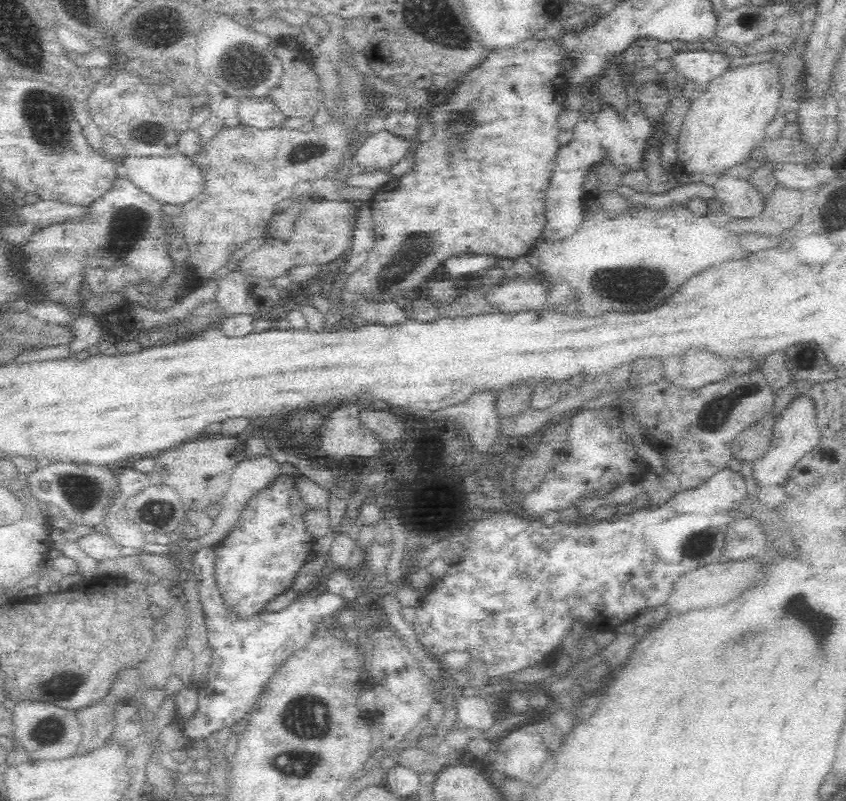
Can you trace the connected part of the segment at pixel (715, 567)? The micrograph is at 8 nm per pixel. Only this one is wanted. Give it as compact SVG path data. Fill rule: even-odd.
M726 562L726 564L708 564L702 566L698 570L692 570L684 576L680 576L666 600L666 608L668 610L676 610L676 612L686 612L692 608L704 608L704 606L716 606L716 604L724 604L730 602L734 596L738 596L746 586L750 586L756 578L760 578L756 562Z

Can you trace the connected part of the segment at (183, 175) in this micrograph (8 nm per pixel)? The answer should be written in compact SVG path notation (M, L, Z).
M175 152L171 156L150 156L136 158L127 156L120 163L120 169L134 181L144 192L158 200L164 207L180 207L200 196L206 188L206 176L202 169L196 165L195 160L190 160L189 155Z

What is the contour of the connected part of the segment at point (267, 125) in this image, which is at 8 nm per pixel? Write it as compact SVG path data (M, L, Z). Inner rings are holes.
M271 95L241 99L237 102L237 108L237 122L259 130L284 127L290 117L280 110Z

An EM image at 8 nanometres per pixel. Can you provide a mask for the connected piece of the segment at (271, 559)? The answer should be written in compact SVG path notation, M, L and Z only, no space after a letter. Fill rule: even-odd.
M288 470L280 475L270 488L265 488L250 498L246 506L240 510L235 527L217 545L214 569L216 589L231 620L248 620L252 616L258 616L266 612L268 604L279 594L291 595L291 588L300 569L304 566L308 554L313 552L316 530L308 527L300 518L300 514L309 509L309 506L306 506L300 495L294 491L292 477L293 472Z

